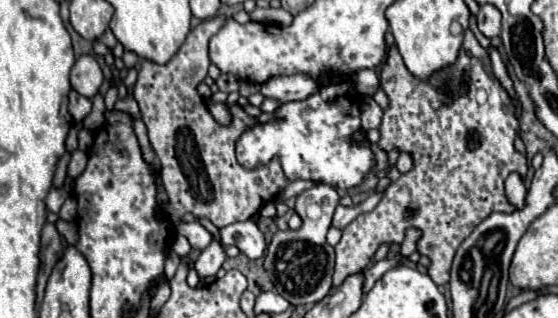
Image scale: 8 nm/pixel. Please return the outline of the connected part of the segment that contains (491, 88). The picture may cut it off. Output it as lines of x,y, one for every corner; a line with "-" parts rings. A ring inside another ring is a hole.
465,30
463,48
453,64
437,70
427,80
415,78
403,64
403,58
393,44
387,52
385,64
379,72
379,86
389,98
389,106
383,114
383,122
379,126
379,148
383,152
399,150
411,156
413,168
407,174
401,174
397,182
391,182
381,198
381,202
373,208
373,212
357,216
349,226
343,228
343,236
335,246
335,274
333,286
341,286
345,278
363,272
373,256
375,250
383,242
401,244
405,240
407,228
421,230
421,238
417,240
417,252
431,260
429,264
429,278
443,286
449,282
451,262
461,246
461,242
473,232
481,220
485,220
493,212
515,212
517,206
507,200
505,194
505,180
509,174
517,172
523,180
527,176
527,158
515,150
515,138
519,136
519,118
515,114
513,100
509,92
501,86
495,78
491,68
491,58
487,50
477,42
471,30

